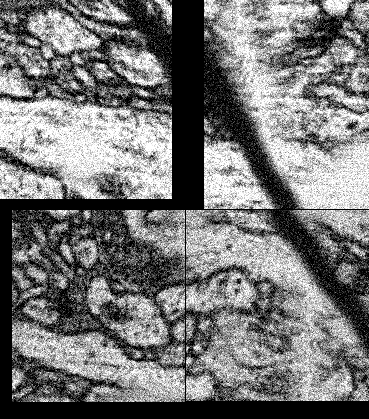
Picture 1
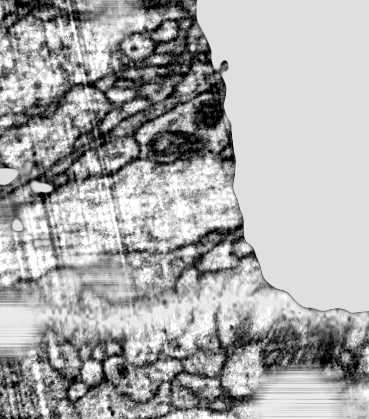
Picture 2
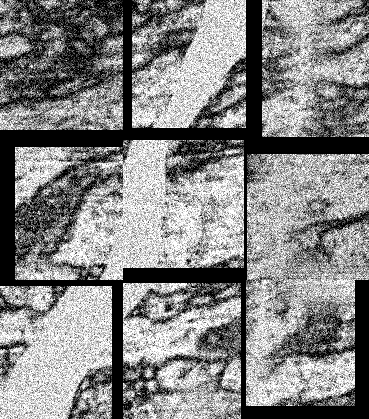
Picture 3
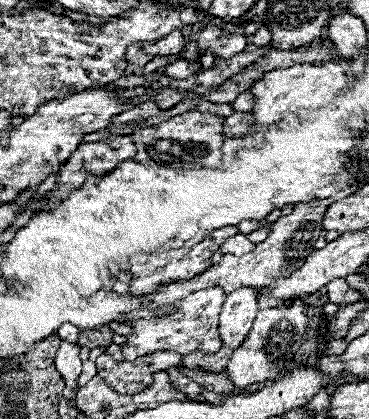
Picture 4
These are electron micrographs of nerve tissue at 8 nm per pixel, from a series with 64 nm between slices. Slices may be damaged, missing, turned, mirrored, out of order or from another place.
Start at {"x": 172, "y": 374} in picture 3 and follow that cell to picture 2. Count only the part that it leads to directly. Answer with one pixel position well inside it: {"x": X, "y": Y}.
{"x": 179, "y": 325}

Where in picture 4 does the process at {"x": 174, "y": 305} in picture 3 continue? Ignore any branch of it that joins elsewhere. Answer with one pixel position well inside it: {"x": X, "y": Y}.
{"x": 152, "y": 272}

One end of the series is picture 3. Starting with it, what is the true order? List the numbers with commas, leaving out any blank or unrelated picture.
3, 1, 4, 2

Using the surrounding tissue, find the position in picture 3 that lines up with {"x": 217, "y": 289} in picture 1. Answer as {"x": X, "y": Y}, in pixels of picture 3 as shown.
{"x": 189, "y": 371}

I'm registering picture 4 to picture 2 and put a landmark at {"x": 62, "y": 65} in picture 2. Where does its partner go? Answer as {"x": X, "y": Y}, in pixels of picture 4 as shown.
{"x": 68, "y": 63}

